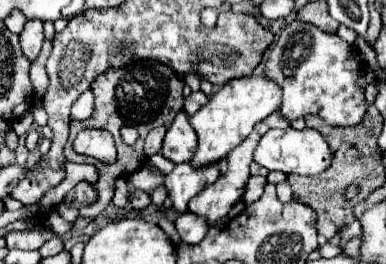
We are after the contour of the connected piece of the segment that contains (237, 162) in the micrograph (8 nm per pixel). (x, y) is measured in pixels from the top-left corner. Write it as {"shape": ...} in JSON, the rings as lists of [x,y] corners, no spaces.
{"shape":[[[273,112],[271,116],[267,116],[265,120],[261,120],[261,122],[255,126],[255,130],[227,156],[227,162],[229,162],[227,174],[221,174],[215,184],[207,186],[201,194],[197,194],[197,198],[191,198],[191,202],[189,202],[189,212],[197,214],[197,216],[203,216],[209,226],[213,226],[213,224],[219,222],[221,218],[225,218],[227,212],[231,210],[231,206],[237,204],[237,202],[241,200],[243,192],[245,192],[245,184],[247,184],[247,178],[249,178],[249,164],[253,162],[253,152],[255,152],[255,148],[257,148],[257,144],[259,144],[259,140],[261,140],[261,136],[263,136],[269,128],[287,128],[287,126],[289,126],[289,122],[285,122],[285,120],[281,118],[281,114],[277,114],[277,112]]]}

